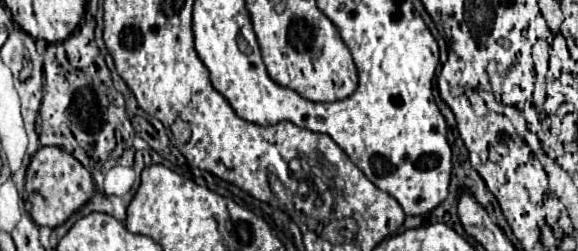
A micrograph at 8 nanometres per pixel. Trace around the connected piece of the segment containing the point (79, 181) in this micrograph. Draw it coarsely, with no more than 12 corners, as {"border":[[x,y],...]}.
{"border":[[41,147],[27,167],[31,219],[59,227],[93,193],[65,149]]}

